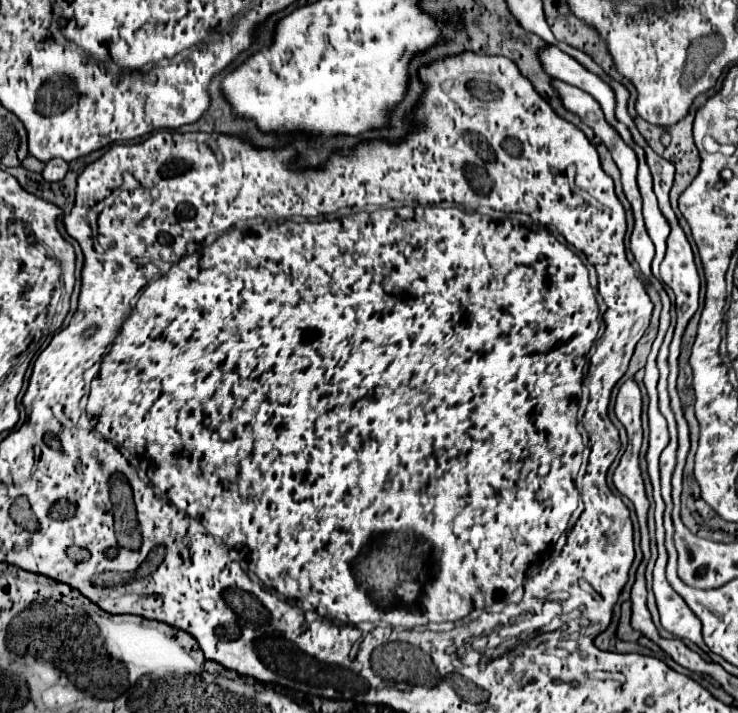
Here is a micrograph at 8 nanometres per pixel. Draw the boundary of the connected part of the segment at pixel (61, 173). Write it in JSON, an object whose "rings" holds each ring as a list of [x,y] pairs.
{"rings":[[[51,159],[45,169],[43,169],[43,179],[45,181],[61,181],[67,173],[67,163],[63,159]]]}

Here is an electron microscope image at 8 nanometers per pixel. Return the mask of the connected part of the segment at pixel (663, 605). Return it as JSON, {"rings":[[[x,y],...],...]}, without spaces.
{"rings":[[[657,523],[657,547],[659,557],[653,569],[653,593],[657,599],[657,607],[661,613],[661,625],[665,631],[673,633],[679,639],[689,639],[697,647],[701,647],[705,653],[711,653],[707,645],[701,641],[701,621],[695,613],[685,605],[685,601],[673,591],[669,581],[665,579],[665,565],[667,565],[667,551],[663,545],[665,529],[663,523]]]}

